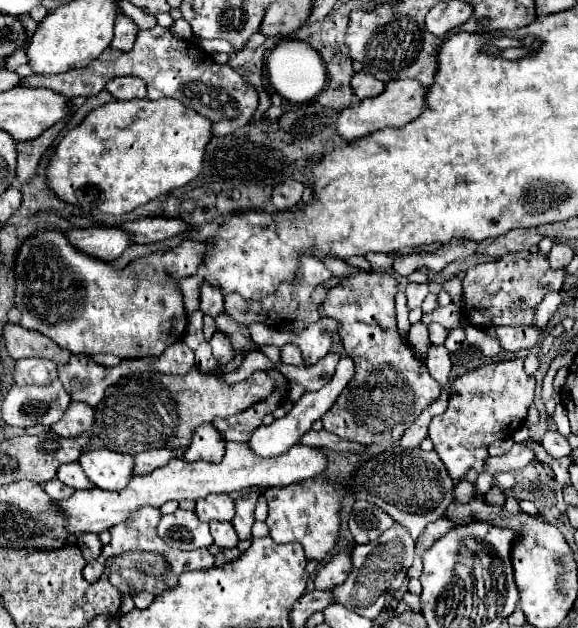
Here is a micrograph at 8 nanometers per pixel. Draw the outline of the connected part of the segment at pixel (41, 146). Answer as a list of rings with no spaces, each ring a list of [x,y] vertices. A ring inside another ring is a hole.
[[[65,121],[55,123],[39,139],[17,143],[17,153],[19,153],[17,155],[17,181],[19,181],[19,185],[29,185],[29,181],[33,181],[43,153],[51,147],[53,139],[59,135],[59,131],[63,127],[65,127]]]

